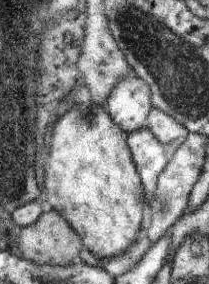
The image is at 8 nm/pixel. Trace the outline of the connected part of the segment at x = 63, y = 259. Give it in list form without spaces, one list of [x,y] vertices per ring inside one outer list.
[[[52,209],[49,212],[43,212],[32,226],[22,228],[18,247],[25,259],[36,264],[66,266],[78,260],[84,244],[70,223],[58,211]]]

